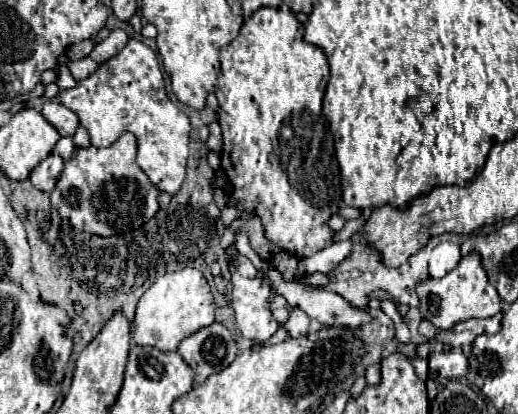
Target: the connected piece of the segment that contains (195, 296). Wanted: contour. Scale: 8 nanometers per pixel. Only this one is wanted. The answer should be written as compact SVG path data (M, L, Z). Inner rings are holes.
M183 269L159 277L139 299L133 321L133 339L137 345L153 345L163 353L177 351L179 343L195 331L215 321L215 301L211 287L199 269Z

